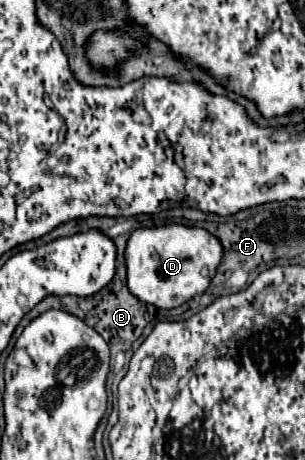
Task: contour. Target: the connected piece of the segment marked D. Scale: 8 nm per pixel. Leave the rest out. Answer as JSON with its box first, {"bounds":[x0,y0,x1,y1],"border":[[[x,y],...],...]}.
{"bounds":[125,225,221,309],"border":[[[163,225],[163,227],[143,227],[131,233],[127,247],[125,247],[125,265],[127,265],[127,287],[139,301],[155,305],[159,309],[173,309],[183,305],[195,295],[201,295],[215,275],[217,265],[221,263],[221,245],[219,241],[199,227],[185,227],[185,225]]]}

